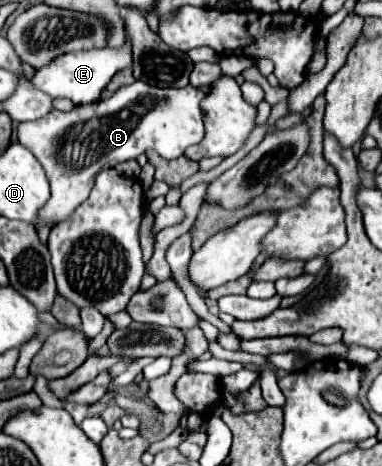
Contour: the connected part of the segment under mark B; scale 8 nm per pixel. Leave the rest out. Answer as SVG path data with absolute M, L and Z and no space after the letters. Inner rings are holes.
M135 80L129 86L121 86L111 98L99 100L93 104L81 104L75 106L71 112L61 112L61 110L51 110L51 114L33 120L33 122L21 122L17 128L19 142L33 152L33 156L41 162L41 166L47 172L49 184L51 184L51 198L43 206L41 220L51 220L53 224L61 222L63 218L71 216L73 210L89 196L95 176L107 166L113 168L121 162L135 160L139 154L145 154L147 150L155 150L161 158L171 160L183 156L183 152L201 142L201 136L205 136L205 126L203 126L203 114L201 114L201 100L205 98L205 90L195 88L195 86L185 86L185 88L155 88L149 86L141 80ZM145 98L151 100L151 108L145 110L141 118L135 118L131 114L133 106L143 106Z

